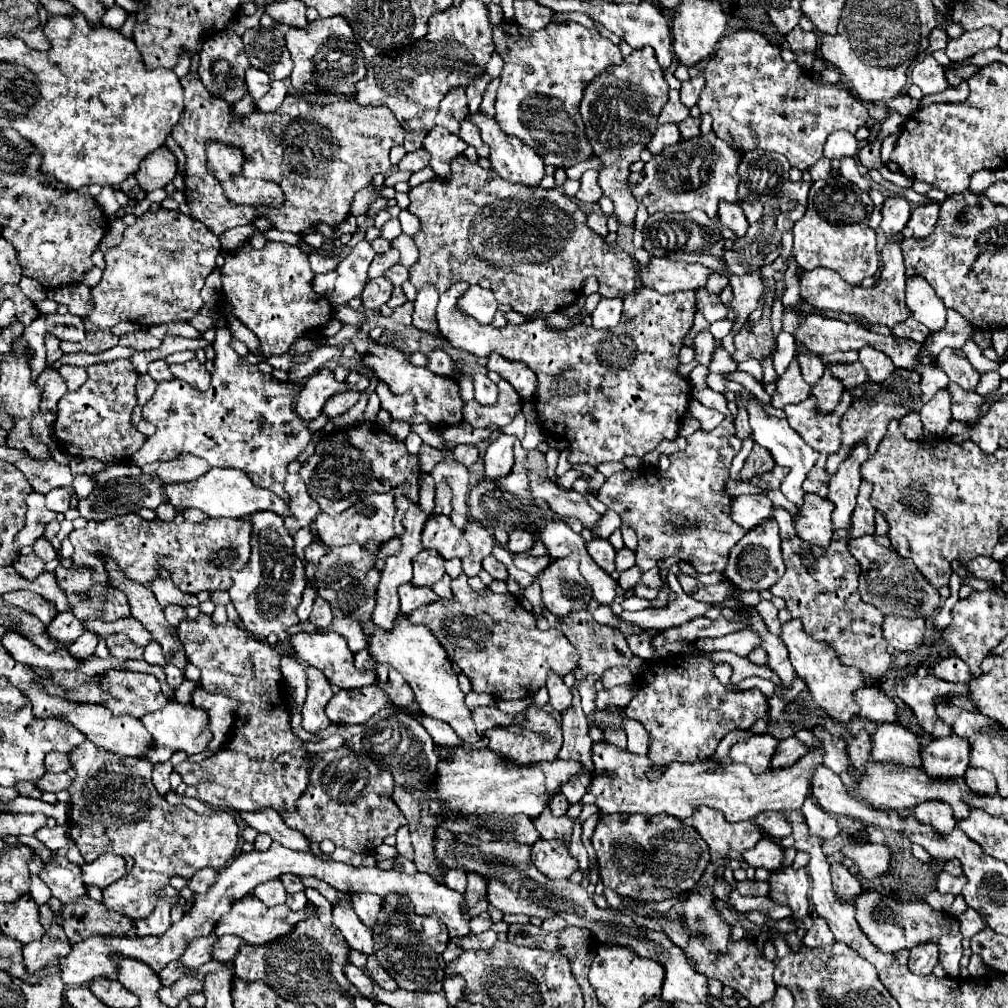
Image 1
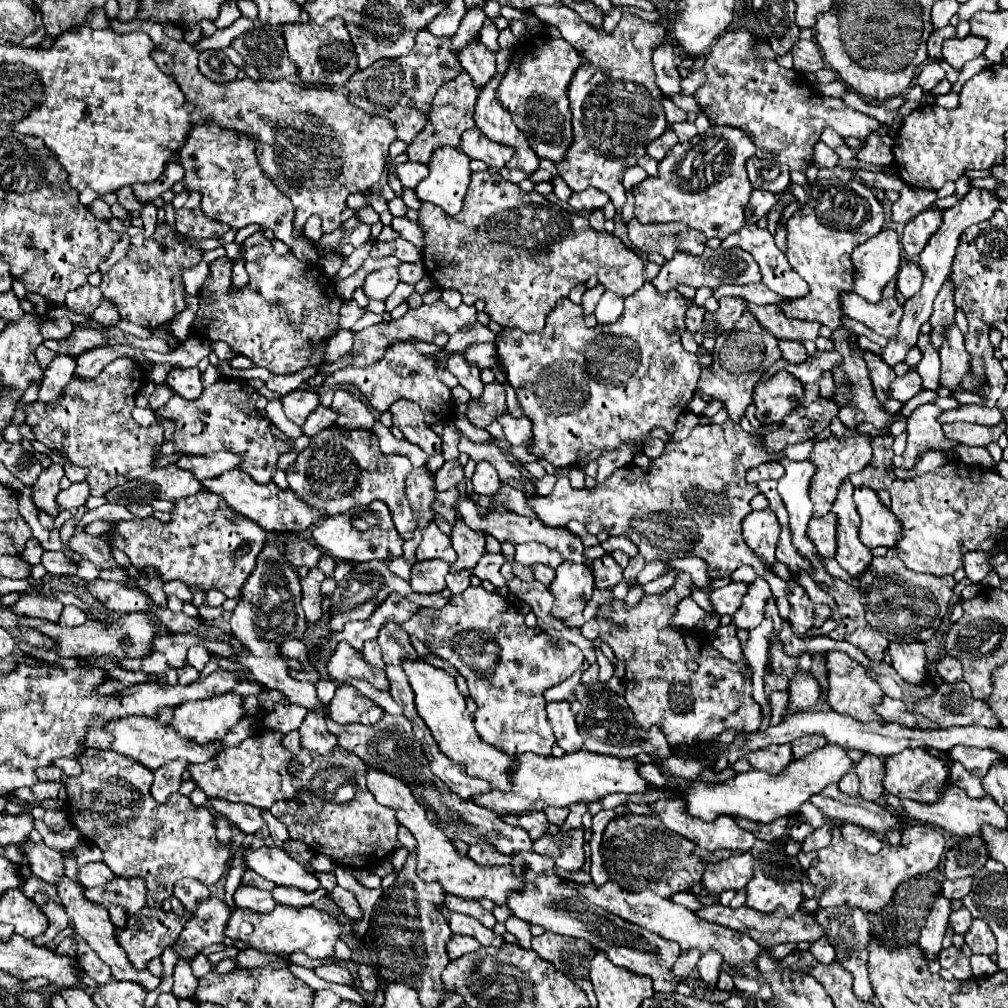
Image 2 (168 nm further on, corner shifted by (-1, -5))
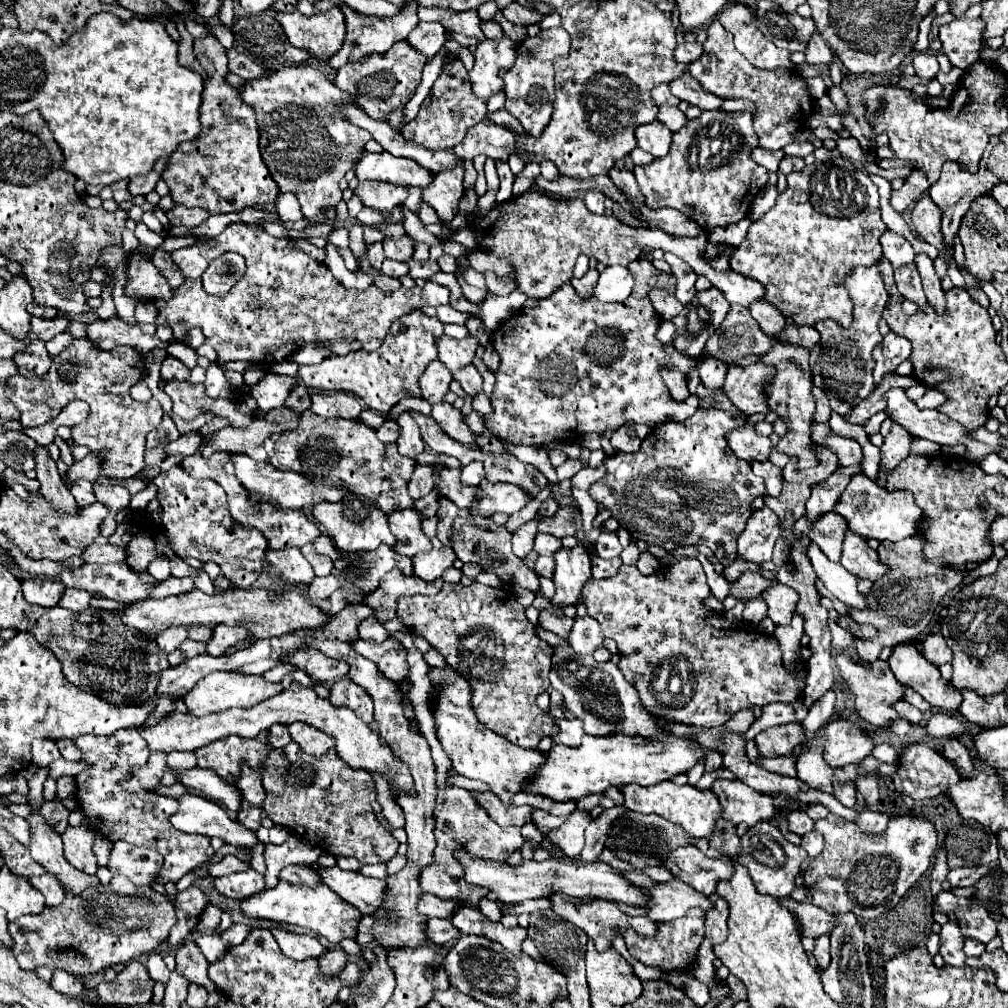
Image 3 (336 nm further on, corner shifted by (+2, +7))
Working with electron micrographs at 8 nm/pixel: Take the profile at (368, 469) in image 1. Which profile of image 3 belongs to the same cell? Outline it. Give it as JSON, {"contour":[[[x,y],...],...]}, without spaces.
{"contour":[[[307,410],[301,426],[283,432],[281,438],[275,442],[275,452],[269,462],[273,466],[279,466],[279,470],[303,474],[315,484],[345,488],[351,494],[367,496],[377,502],[385,514],[415,508],[415,500],[407,492],[415,464],[399,454],[396,443],[386,445],[379,442],[375,430],[361,420],[319,418],[317,414],[309,414]]]}

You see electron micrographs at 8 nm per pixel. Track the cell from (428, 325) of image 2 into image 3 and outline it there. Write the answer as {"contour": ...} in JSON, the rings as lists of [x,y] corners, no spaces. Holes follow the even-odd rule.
{"contour":[[[231,224],[225,228],[223,234],[219,234],[213,242],[209,244],[199,244],[191,248],[181,248],[171,252],[173,262],[181,268],[185,274],[185,284],[181,288],[175,288],[175,298],[171,302],[155,302],[159,314],[155,318],[155,326],[171,326],[173,338],[181,340],[185,332],[191,328],[199,326],[205,334],[205,342],[211,344],[217,354],[219,362],[235,362],[235,360],[251,360],[251,362],[261,362],[261,364],[271,364],[271,362],[281,362],[281,358],[297,352],[299,348],[307,344],[325,344],[331,340],[357,340],[365,350],[377,350],[383,344],[383,338],[393,324],[395,318],[407,314],[411,308],[421,308],[421,306],[443,306],[449,304],[449,288],[427,282],[425,288],[401,288],[393,292],[391,296],[383,294],[383,290],[371,286],[367,292],[355,292],[355,290],[345,290],[337,278],[329,272],[329,268],[307,256],[305,252],[297,250],[293,244],[289,244],[285,238],[273,238],[269,236],[259,224]],[[225,252],[239,252],[245,262],[247,270],[245,276],[231,288],[231,292],[225,298],[209,296],[203,290],[201,276],[215,260],[219,254]]]}

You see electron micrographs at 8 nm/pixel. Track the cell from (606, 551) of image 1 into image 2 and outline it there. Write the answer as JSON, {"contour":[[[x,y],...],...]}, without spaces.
{"contour":[[[610,554],[598,558],[592,562],[592,572],[596,578],[596,588],[598,590],[612,590],[624,576],[622,576],[622,568],[614,562],[614,558]]]}

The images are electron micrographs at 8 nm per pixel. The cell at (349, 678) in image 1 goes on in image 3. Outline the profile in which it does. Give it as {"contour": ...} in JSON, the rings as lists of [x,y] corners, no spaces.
{"contour":[[[387,638],[385,642],[377,644],[377,642],[371,642],[371,640],[355,640],[351,644],[351,648],[369,658],[377,668],[379,672],[393,680],[393,682],[399,682],[403,680],[407,674],[409,674],[409,666],[407,666],[407,650],[403,650],[401,642],[399,640],[393,640],[393,638]]]}

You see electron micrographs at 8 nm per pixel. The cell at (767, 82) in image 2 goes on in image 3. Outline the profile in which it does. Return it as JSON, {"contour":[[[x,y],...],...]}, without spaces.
{"contour":[[[715,18],[707,30],[707,40],[703,44],[703,56],[697,62],[691,62],[689,72],[699,80],[699,84],[719,96],[719,98],[747,98],[755,102],[757,112],[753,116],[753,128],[759,136],[759,146],[765,150],[781,150],[793,142],[793,134],[807,124],[807,118],[815,110],[815,98],[809,92],[809,86],[803,76],[789,68],[759,70],[743,58],[733,46],[731,32],[721,26]]]}

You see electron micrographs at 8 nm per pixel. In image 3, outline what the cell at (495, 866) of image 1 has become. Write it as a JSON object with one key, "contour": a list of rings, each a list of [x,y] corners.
{"contour":[[[551,894],[551,910],[561,916],[563,920],[569,920],[571,924],[579,926],[593,942],[595,942],[595,948],[599,952],[605,952],[605,950],[611,950],[613,948],[613,940],[617,936],[621,936],[623,932],[619,928],[633,928],[639,936],[643,938],[655,938],[657,936],[657,922],[651,920],[651,918],[631,918],[627,914],[623,914],[613,902],[599,902],[599,900],[583,900],[583,902],[577,902],[575,898],[567,898],[563,894]]]}

